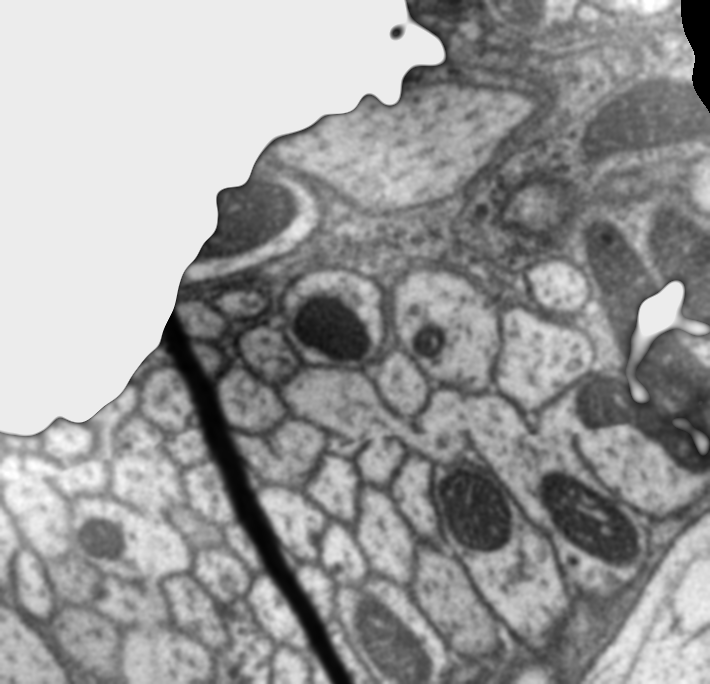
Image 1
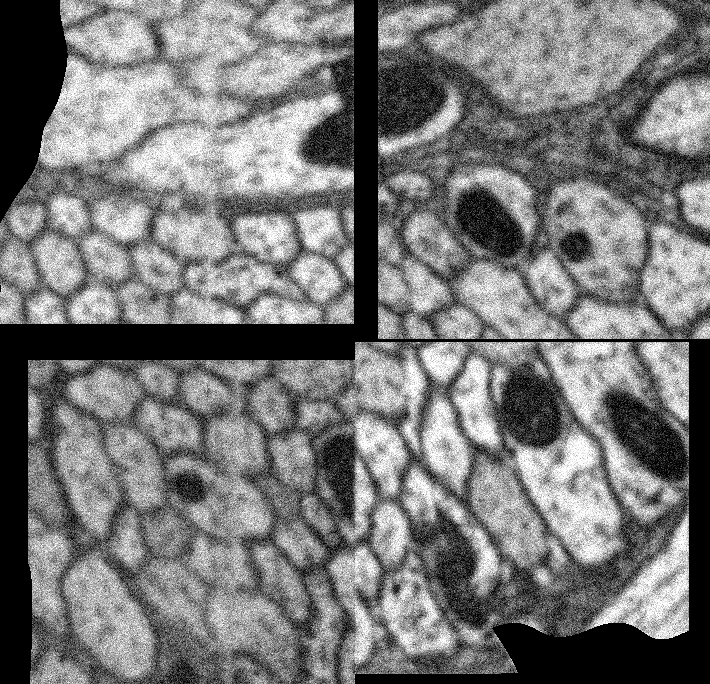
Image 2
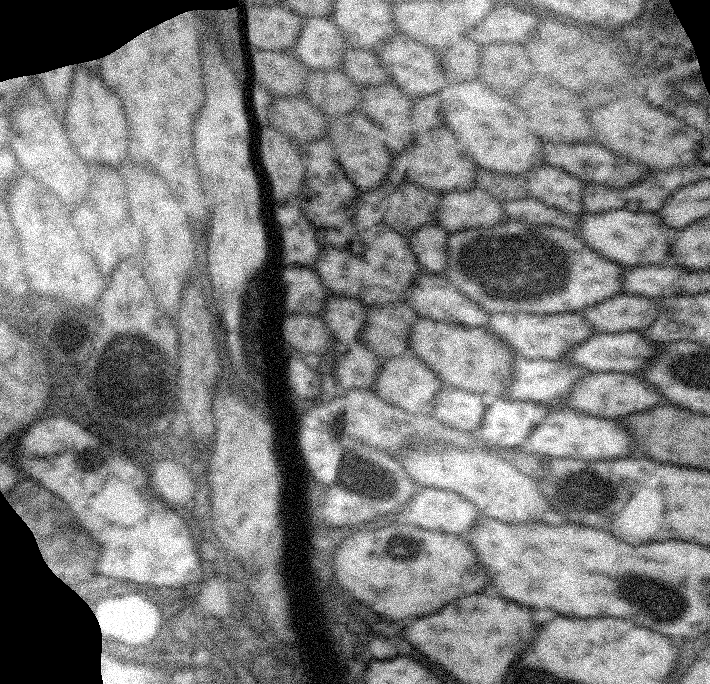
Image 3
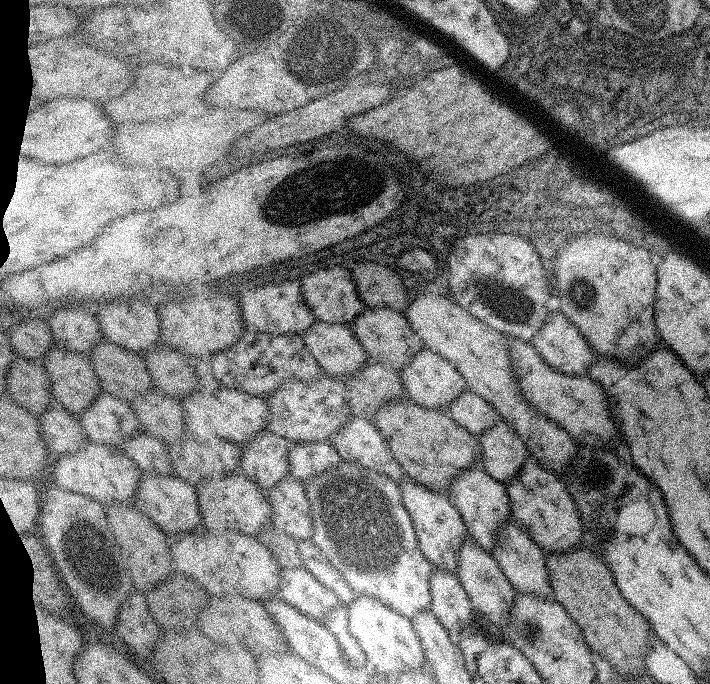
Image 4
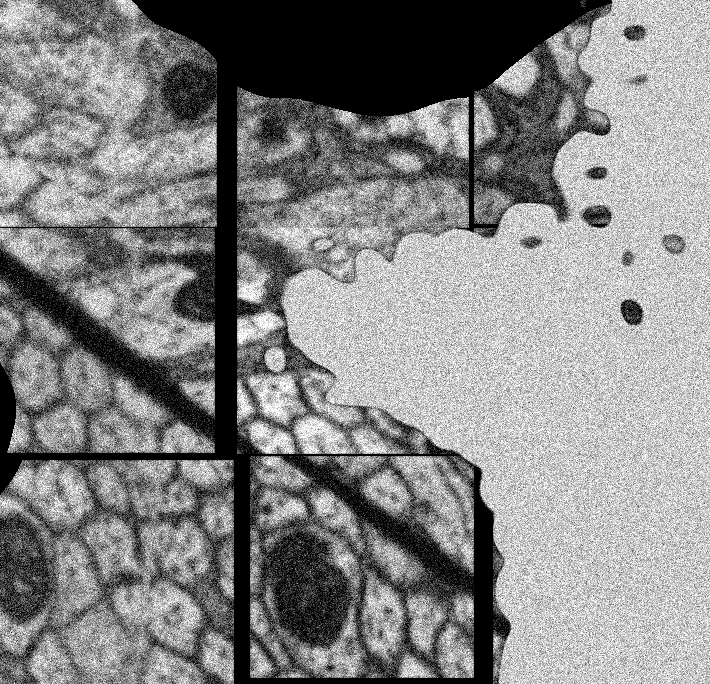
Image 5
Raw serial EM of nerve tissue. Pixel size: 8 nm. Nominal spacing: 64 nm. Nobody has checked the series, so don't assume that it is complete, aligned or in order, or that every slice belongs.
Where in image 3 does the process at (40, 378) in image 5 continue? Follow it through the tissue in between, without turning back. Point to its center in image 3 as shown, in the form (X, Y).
(272, 28)

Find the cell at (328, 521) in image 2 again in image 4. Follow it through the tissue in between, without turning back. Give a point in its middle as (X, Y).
(326, 572)

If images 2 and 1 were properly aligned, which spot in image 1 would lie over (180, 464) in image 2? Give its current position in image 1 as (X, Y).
(93, 518)

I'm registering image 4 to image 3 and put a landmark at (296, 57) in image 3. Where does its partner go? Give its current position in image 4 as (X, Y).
(102, 382)

